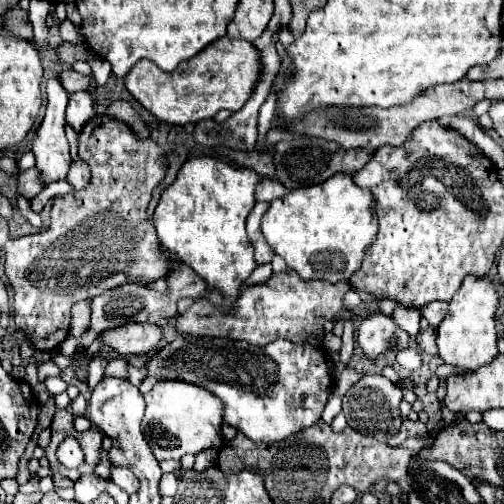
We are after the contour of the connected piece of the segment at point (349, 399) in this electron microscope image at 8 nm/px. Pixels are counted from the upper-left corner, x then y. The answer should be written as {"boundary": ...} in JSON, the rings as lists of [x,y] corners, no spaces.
{"boundary":[[[363,375],[343,397],[343,413],[347,417],[347,423],[359,431],[361,435],[373,437],[381,443],[387,443],[389,437],[399,433],[403,425],[403,417],[399,413],[399,405],[403,401],[401,389],[391,383],[383,375]]]}

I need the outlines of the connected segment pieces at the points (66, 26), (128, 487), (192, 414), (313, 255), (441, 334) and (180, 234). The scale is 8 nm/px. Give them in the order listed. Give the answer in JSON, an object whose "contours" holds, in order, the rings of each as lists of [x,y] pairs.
{"contours":[[[[65,19],[65,21],[61,21],[59,29],[61,29],[63,41],[69,41],[69,43],[83,43],[83,35],[81,35],[79,25],[73,25],[71,21]]],[[[113,469],[111,471],[111,481],[115,483],[115,485],[119,485],[123,491],[127,491],[129,495],[133,495],[133,493],[137,493],[139,491],[139,483],[137,483],[137,477],[133,475],[133,471],[129,471],[129,469]]],[[[163,379],[157,381],[149,393],[145,393],[145,403],[147,409],[141,429],[157,461],[181,459],[187,453],[197,455],[207,449],[219,451],[227,443],[221,433],[221,427],[225,423],[223,421],[225,405],[205,387],[185,381],[175,381],[175,379]]],[[[337,173],[329,177],[325,183],[289,191],[285,197],[271,201],[267,213],[263,215],[261,229],[265,235],[267,245],[285,259],[287,267],[297,271],[301,279],[325,279],[331,283],[337,281],[349,281],[349,277],[361,267],[361,259],[365,253],[365,247],[375,239],[377,233],[377,217],[373,213],[375,199],[369,195],[367,189],[361,189],[353,183],[351,175]]],[[[471,275],[465,277],[465,283],[449,303],[449,313],[437,327],[437,347],[443,363],[475,373],[477,369],[489,365],[497,357],[497,333],[495,333],[497,305],[499,297],[489,279],[477,279]]],[[[193,157],[181,165],[177,179],[163,189],[153,215],[161,245],[201,275],[209,287],[215,287],[207,297],[221,309],[235,303],[241,283],[257,267],[245,233],[245,219],[255,205],[253,195],[259,181],[261,177],[249,167],[233,167],[213,157]]]]}

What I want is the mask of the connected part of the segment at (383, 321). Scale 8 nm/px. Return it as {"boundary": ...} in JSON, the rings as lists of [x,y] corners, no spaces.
{"boundary":[[[373,313],[367,315],[359,329],[357,329],[357,343],[365,355],[371,359],[387,353],[387,351],[401,351],[407,349],[411,335],[403,331],[391,315]]]}

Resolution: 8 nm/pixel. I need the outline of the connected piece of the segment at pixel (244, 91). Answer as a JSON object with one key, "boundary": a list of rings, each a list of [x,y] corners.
{"boundary":[[[221,37],[207,45],[195,57],[181,61],[171,73],[161,71],[153,61],[139,61],[125,77],[125,87],[131,95],[149,109],[157,119],[173,125],[197,123],[215,117],[221,109],[237,111],[253,95],[263,73],[261,53],[253,43]]]}

